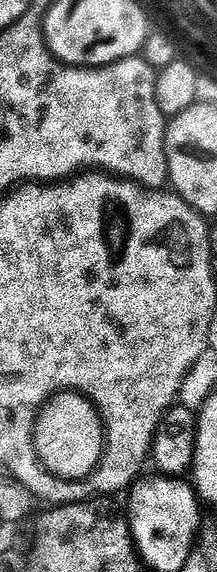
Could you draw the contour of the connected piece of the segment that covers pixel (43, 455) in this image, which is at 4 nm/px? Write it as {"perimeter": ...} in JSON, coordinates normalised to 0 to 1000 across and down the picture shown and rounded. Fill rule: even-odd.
{"perimeter":[[[336,680],[336,687],[217,687],[161,712],[143,736],[134,767],[171,809],[300,848],[401,848],[429,841],[465,827],[512,788],[512,753],[447,743],[447,733],[493,733],[475,715],[373,715],[364,708],[392,705],[364,701],[382,698],[364,691],[373,684],[355,680]]]}

